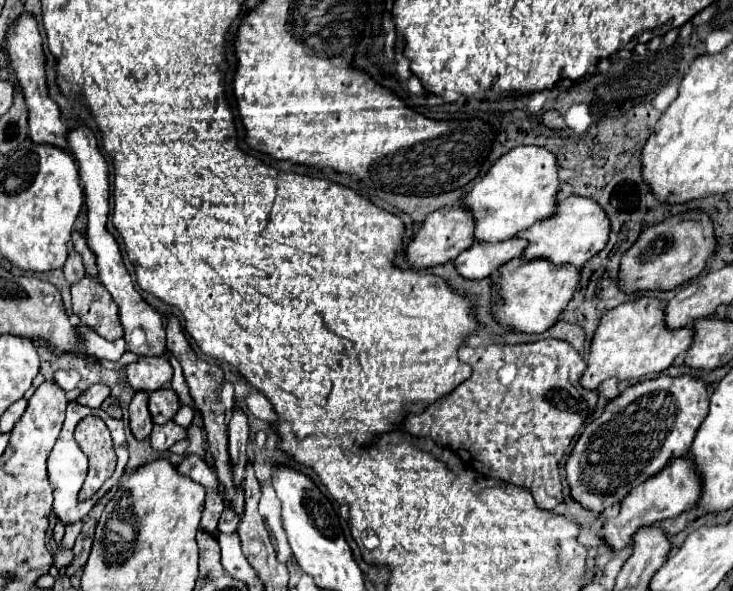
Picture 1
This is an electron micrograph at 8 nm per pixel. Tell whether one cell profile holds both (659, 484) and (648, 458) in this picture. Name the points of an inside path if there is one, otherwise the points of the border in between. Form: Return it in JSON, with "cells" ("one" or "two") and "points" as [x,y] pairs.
{"cells":"two","points":[[620,503],[626,498],[626,495],[629,495],[634,490],[634,487],[657,475],[674,459],[688,457]]}

